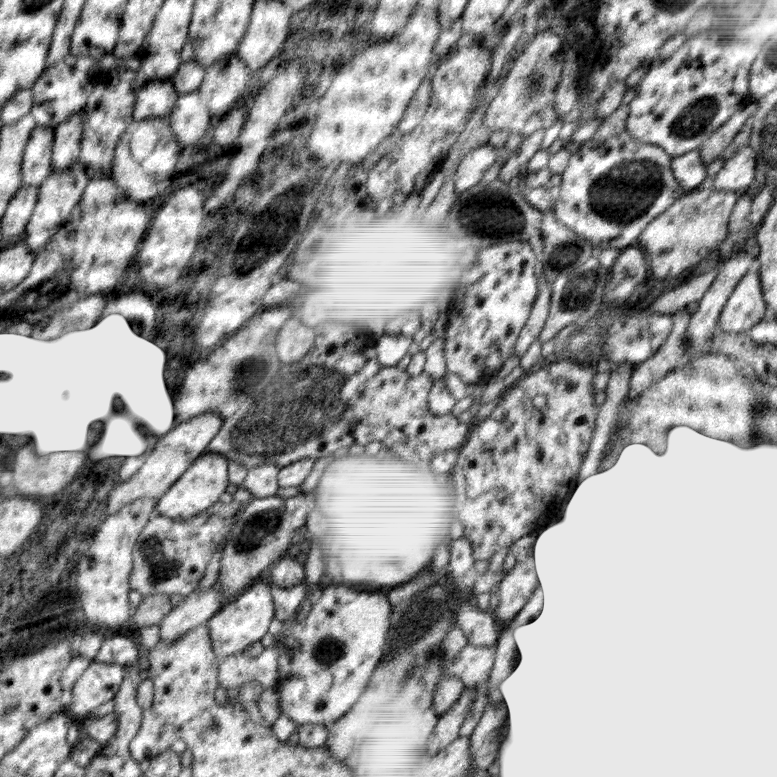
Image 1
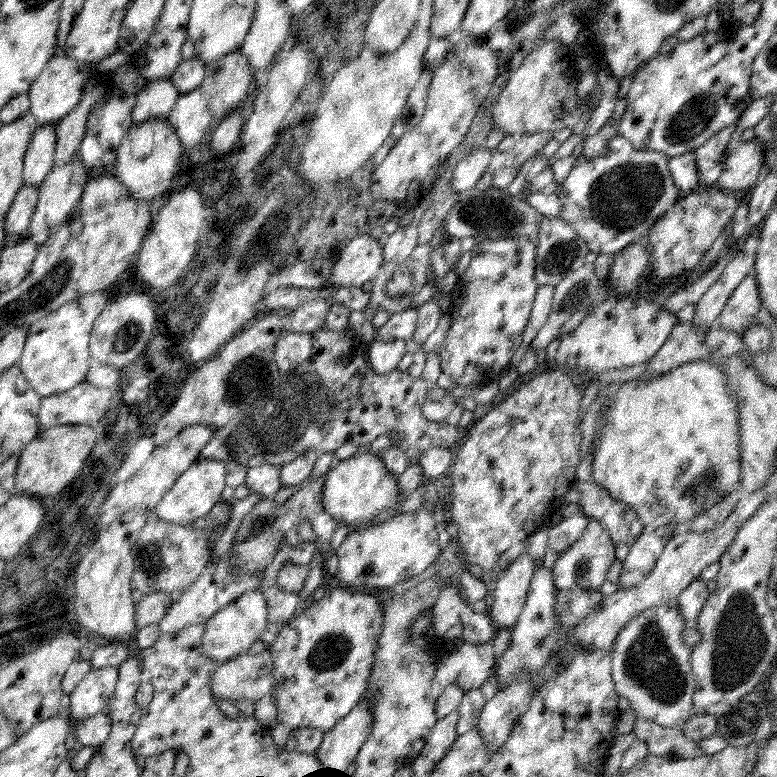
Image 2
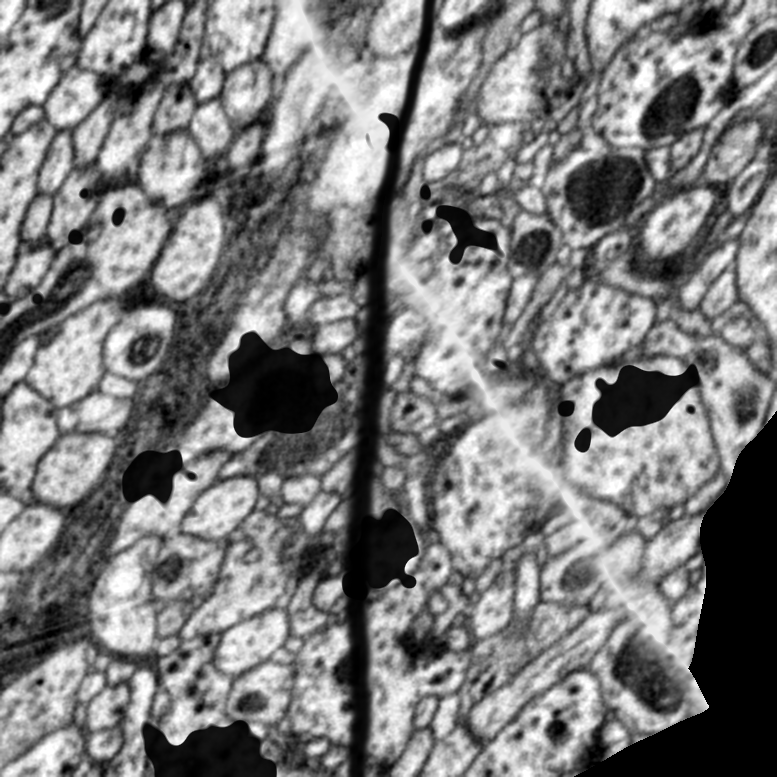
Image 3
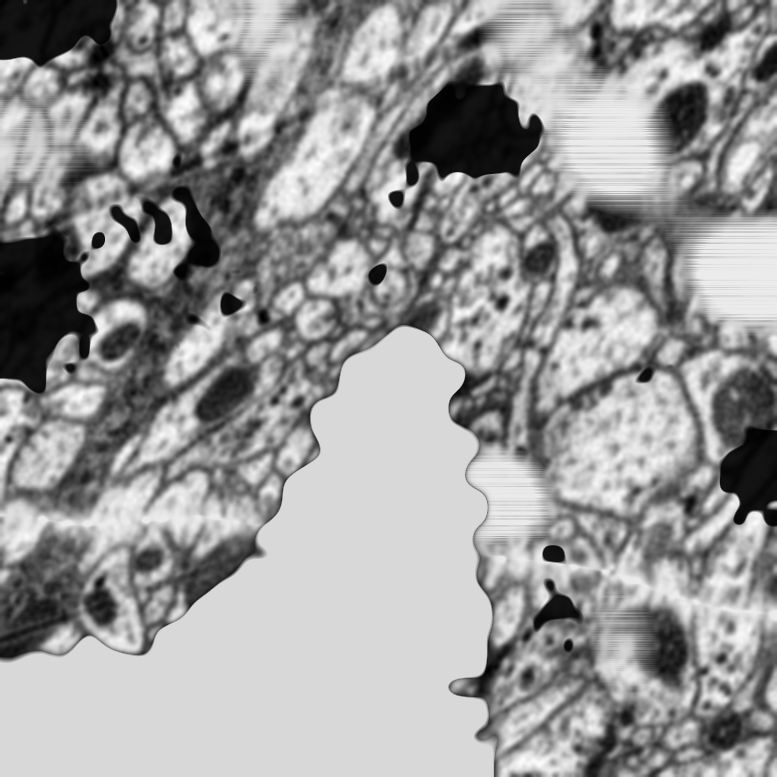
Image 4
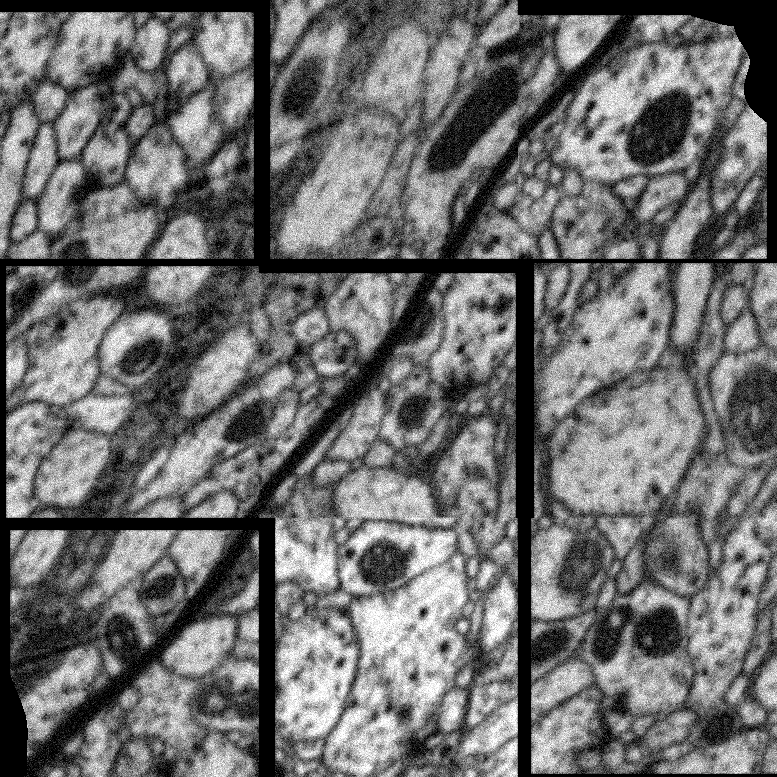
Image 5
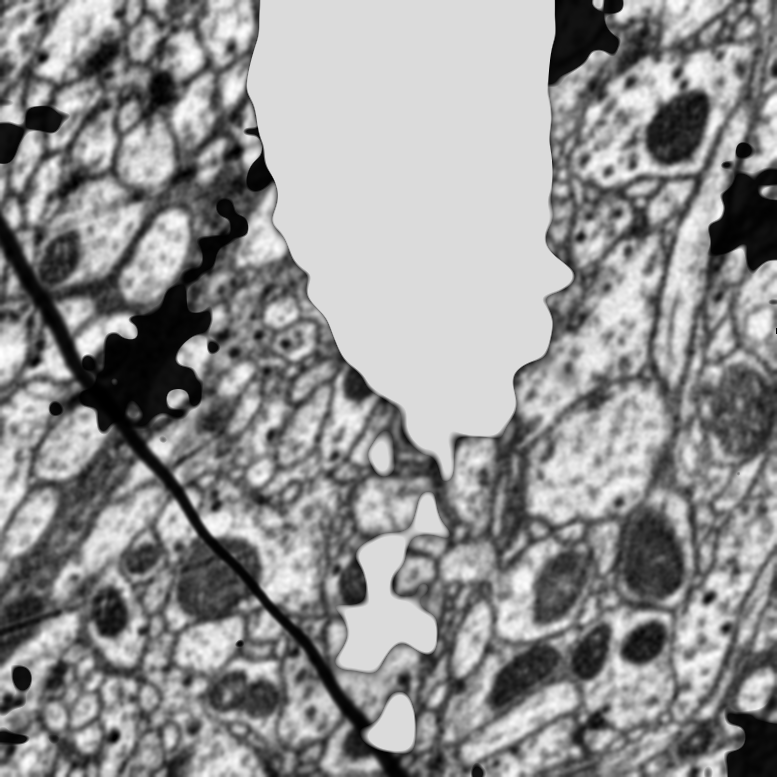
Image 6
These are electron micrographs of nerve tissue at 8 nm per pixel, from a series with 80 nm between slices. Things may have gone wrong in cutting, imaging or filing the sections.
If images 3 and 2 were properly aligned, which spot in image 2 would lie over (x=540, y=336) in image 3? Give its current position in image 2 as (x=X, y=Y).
(x=562, y=347)

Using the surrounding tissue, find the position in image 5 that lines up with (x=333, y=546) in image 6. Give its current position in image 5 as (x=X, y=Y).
(x=345, y=529)

